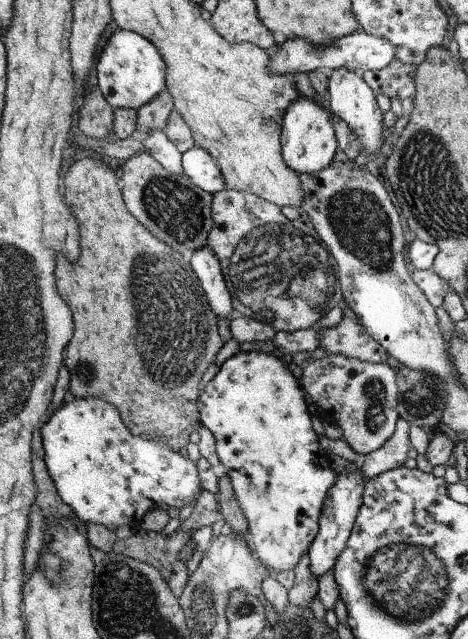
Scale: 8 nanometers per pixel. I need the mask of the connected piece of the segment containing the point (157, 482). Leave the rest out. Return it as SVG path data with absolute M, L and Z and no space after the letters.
M101 397L74 398L68 403L63 401L63 404L60 407L57 407L49 418L46 418L45 422L36 430L36 432L40 434L44 450L44 463L56 491L61 497L61 500L72 508L74 515L82 522L82 524L102 524L114 531L116 526L127 524L127 522L131 522L131 520L141 520L146 512L157 508L159 504L167 504L169 507L179 509L184 504L187 504L187 502L195 500L196 496L200 493L201 488L198 481L197 469L193 461L183 458L178 452L175 452L161 442L143 440L142 438L133 436L120 419L118 410Z

